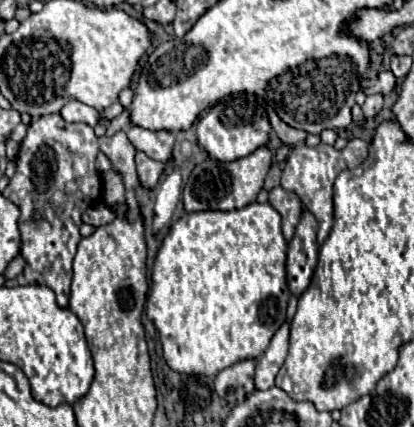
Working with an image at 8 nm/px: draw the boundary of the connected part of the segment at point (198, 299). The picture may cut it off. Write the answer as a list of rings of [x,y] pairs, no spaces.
[[[250,203],[242,209],[234,211],[196,211],[196,213],[184,213],[168,231],[168,237],[164,237],[162,247],[158,249],[154,269],[152,269],[152,289],[148,295],[148,307],[146,315],[156,325],[164,349],[164,359],[170,369],[178,373],[198,373],[214,377],[222,369],[242,361],[242,359],[258,359],[274,333],[280,329],[280,325],[286,321],[286,307],[290,299],[290,291],[286,285],[286,239],[280,229],[280,213],[270,203]]]

